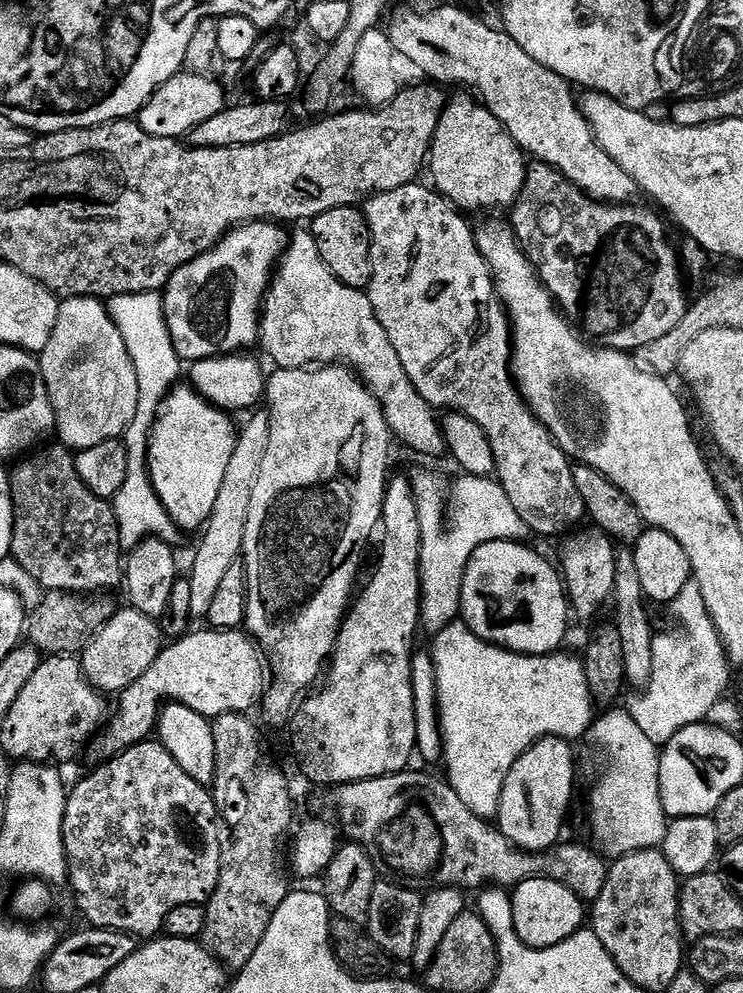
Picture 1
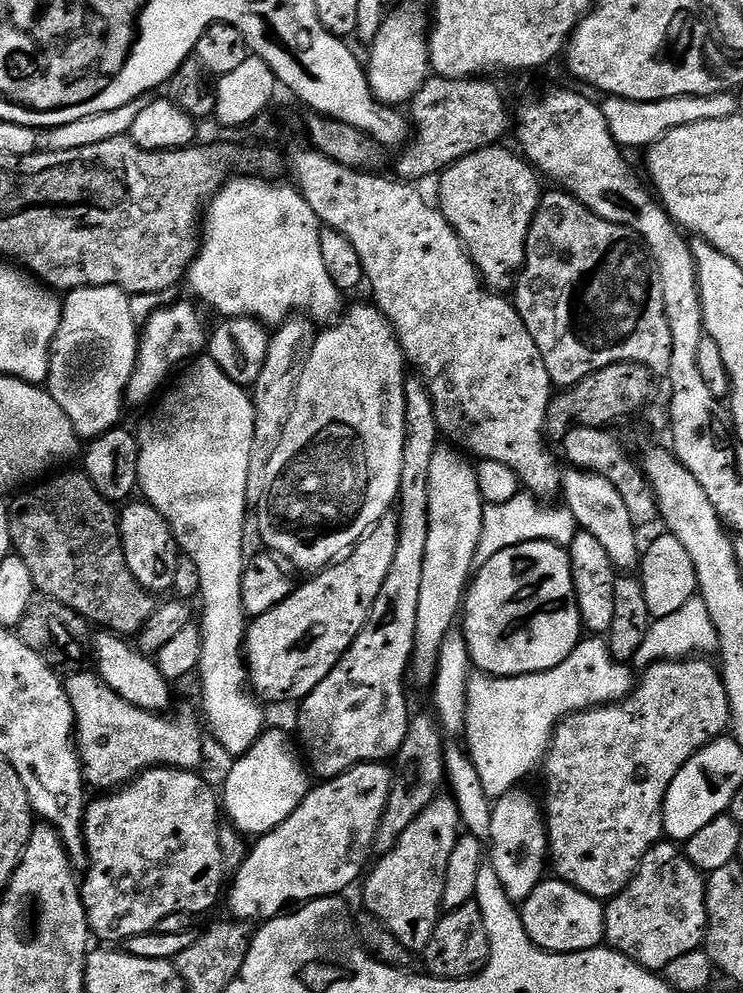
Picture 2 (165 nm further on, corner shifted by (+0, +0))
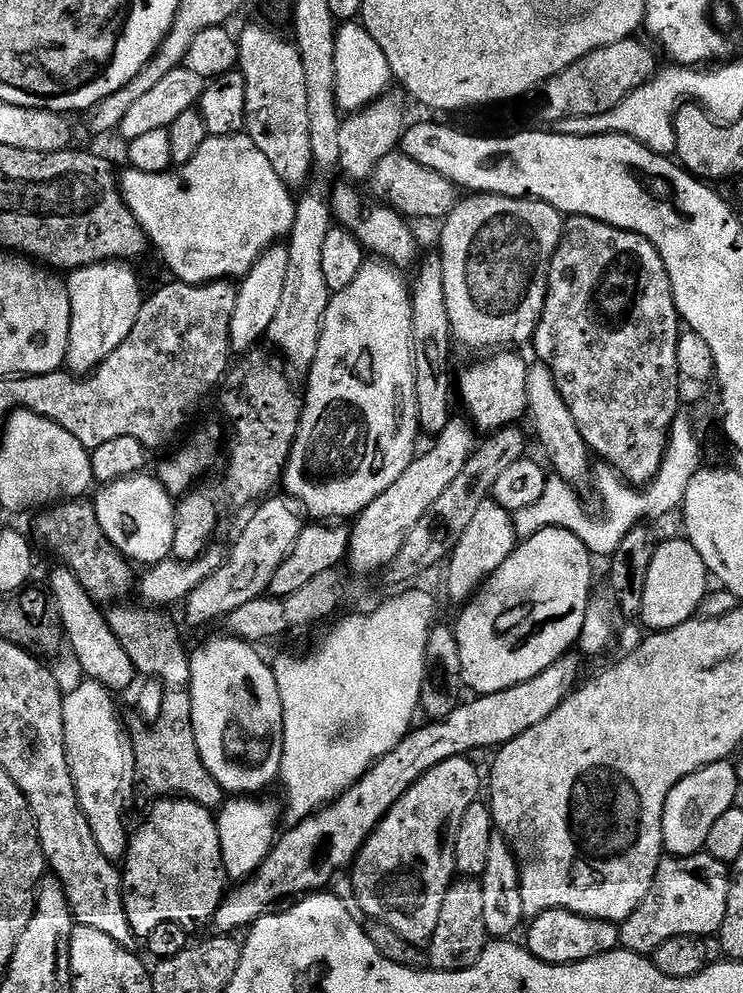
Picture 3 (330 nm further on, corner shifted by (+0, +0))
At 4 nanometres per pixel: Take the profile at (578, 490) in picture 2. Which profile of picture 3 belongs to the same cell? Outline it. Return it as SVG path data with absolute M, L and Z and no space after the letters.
M539 362L533 363L528 370L528 412L536 427L536 436L548 455L550 468L552 463L551 471L573 486L579 485L579 480L584 480L587 476L589 479L590 453L582 434L578 434L578 422L574 422L574 414L570 414L570 406L566 406L554 382L554 374L550 374L547 366Z

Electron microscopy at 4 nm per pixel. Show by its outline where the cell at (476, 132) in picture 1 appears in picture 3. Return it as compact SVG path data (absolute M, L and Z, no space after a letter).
M468 194L457 203L456 209L445 216L442 221L444 229L440 232L440 249L438 255L442 261L442 278L446 278L446 310L450 314L450 326L457 345L465 344L468 348L480 352L483 348L488 350L508 350L512 344L527 345L536 333L538 322L542 318L542 310L546 306L546 294L548 293L548 275L550 274L550 262L558 250L558 242L564 233L565 213L559 212L554 206L550 206L541 200L514 198L513 196L489 196L487 194Z

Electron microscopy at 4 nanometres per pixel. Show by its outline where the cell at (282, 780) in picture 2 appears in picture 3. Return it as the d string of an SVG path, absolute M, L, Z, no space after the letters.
M232 798L219 809L216 825L222 842L222 862L227 879L243 882L253 876L268 857L278 839L276 823L282 820L282 808L264 798Z

